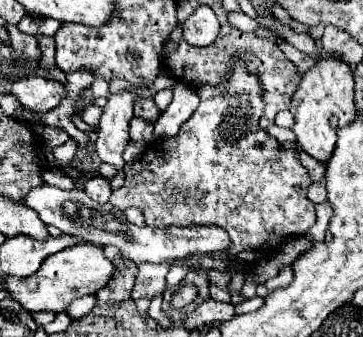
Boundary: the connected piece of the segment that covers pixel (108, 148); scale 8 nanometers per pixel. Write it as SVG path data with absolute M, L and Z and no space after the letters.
M130 89L118 91L114 95L110 93L108 101L104 105L104 113L100 117L96 151L104 163L114 165L116 169L124 167L122 151L130 141L128 121L134 117L132 107L134 107L134 101L138 101L138 99L140 99L140 95Z

